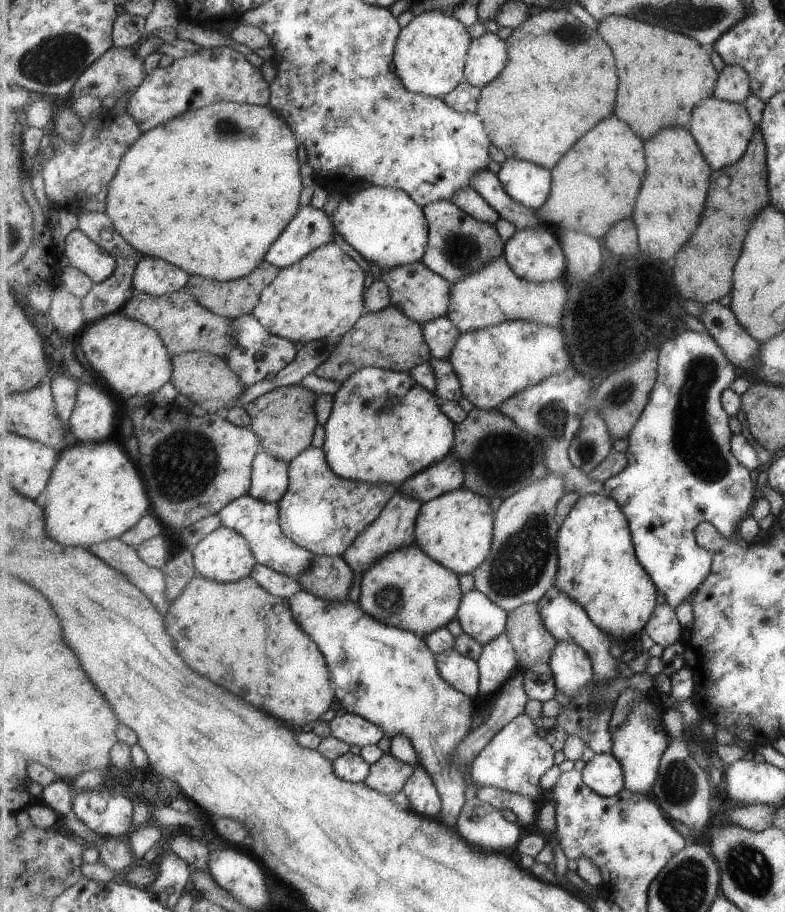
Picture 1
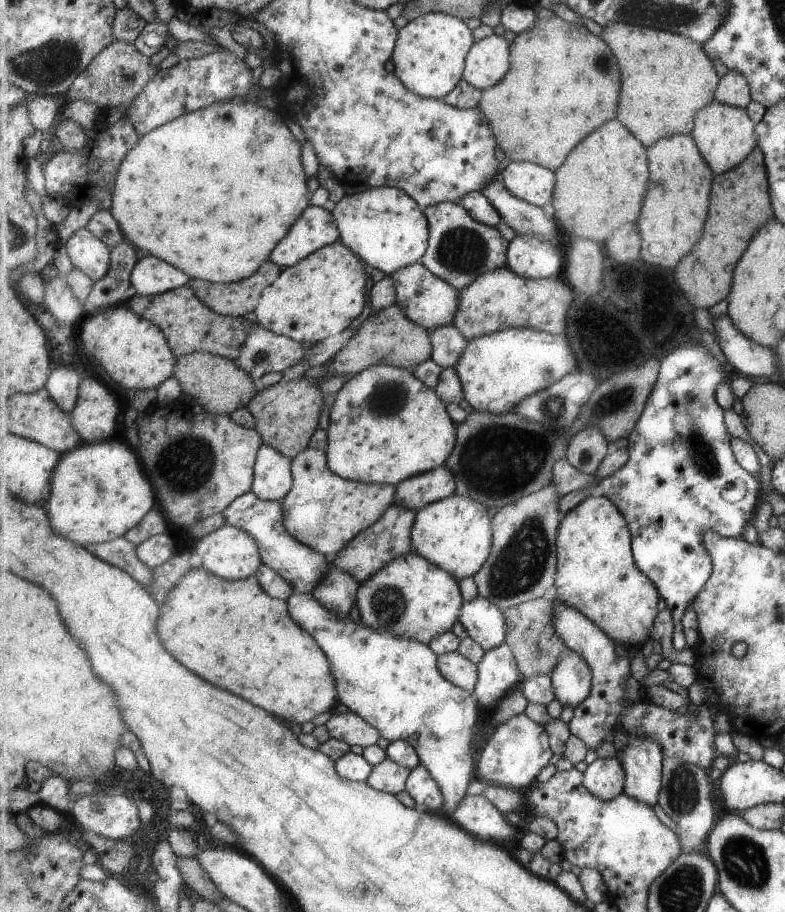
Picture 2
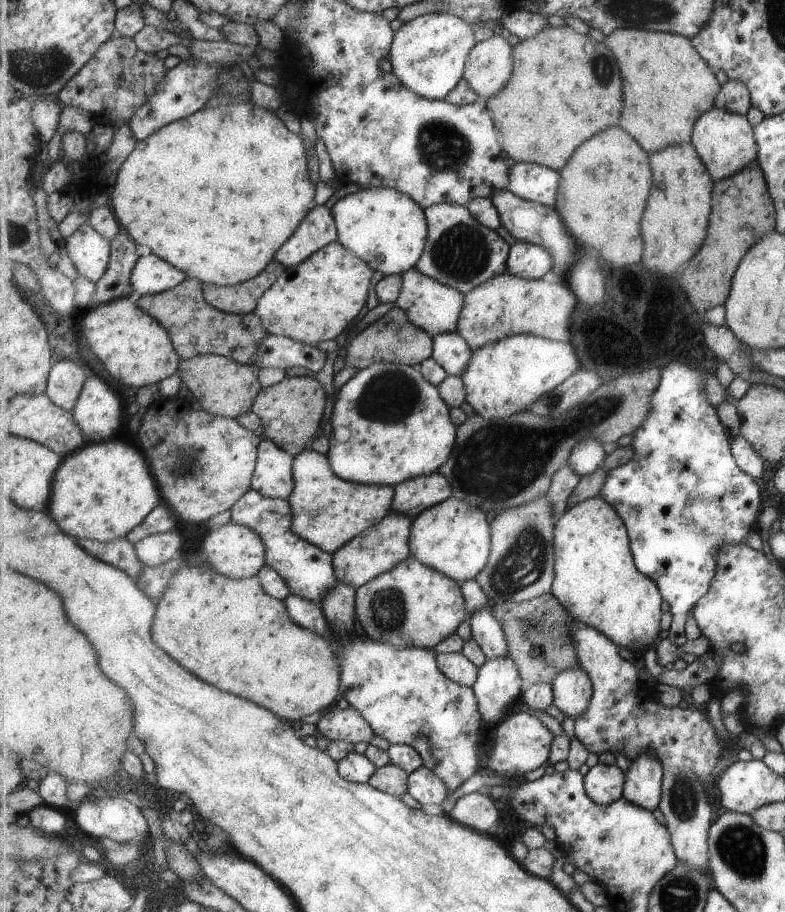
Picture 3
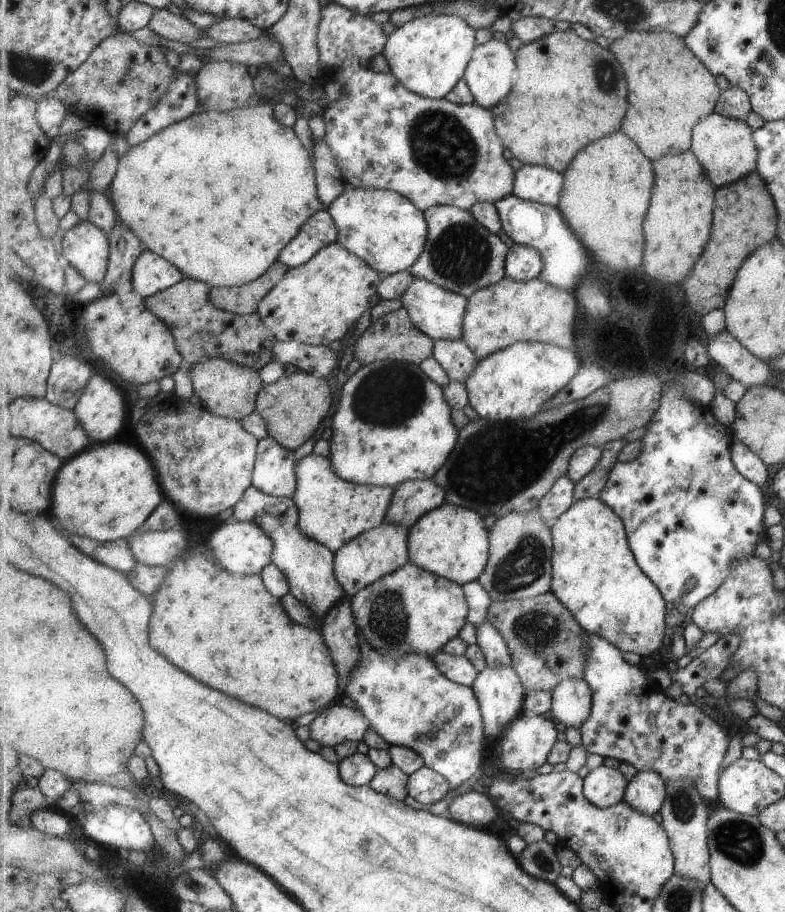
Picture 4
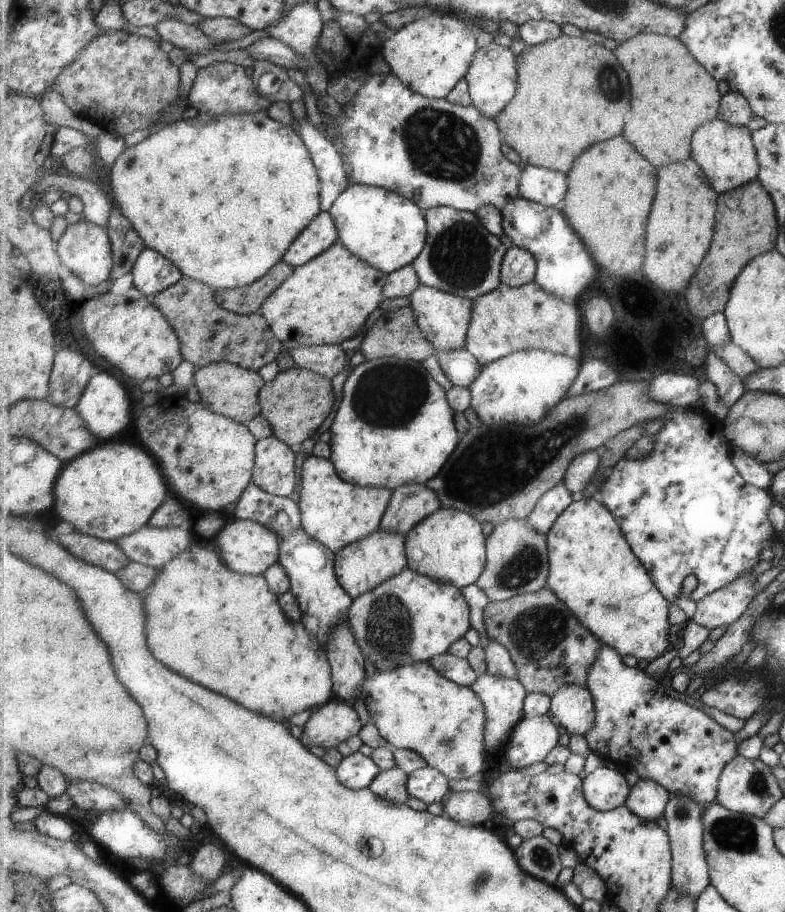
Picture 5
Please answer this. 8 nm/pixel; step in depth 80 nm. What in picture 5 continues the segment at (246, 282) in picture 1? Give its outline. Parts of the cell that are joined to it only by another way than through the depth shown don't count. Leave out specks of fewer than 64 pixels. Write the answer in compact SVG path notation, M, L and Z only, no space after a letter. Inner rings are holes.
M279 262L260 280L247 287L217 289L215 300L221 308L239 315L249 315L261 311L267 298L282 287L283 282L293 274L294 268L287 262Z

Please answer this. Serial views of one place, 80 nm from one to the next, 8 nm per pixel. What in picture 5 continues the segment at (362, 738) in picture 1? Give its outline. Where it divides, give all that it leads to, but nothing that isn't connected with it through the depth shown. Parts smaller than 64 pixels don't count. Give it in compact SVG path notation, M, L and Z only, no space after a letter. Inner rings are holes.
M331 699L312 712L303 726L301 740L307 748L319 746L328 750L358 735L363 727L361 716L352 705Z

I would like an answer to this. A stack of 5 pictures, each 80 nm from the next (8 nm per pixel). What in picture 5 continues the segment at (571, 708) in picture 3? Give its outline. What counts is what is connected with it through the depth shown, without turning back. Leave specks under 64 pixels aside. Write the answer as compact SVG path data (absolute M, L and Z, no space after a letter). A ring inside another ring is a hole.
M564 685L553 697L550 714L570 734L585 736L596 720L594 697L587 687Z

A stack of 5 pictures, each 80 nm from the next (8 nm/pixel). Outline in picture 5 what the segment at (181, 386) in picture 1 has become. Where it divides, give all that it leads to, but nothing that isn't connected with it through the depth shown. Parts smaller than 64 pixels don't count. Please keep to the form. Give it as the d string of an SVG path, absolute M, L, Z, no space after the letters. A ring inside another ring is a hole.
M215 362L196 368L193 378L193 385L200 393L201 403L207 409L243 424L248 424L255 416L262 415L260 393L265 384L266 381L259 375L259 371L227 362Z

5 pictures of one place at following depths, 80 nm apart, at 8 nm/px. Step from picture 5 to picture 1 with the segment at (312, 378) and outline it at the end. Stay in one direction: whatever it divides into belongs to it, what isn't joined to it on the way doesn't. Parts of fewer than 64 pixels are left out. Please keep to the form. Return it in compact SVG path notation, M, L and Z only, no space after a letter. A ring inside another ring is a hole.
M289 385L272 390L257 398L247 406L253 422L250 429L259 436L261 449L267 454L275 456L277 460L287 461L291 464L307 448L311 448L313 434L317 428L318 416L316 415L315 402L318 394L313 390L300 385Z

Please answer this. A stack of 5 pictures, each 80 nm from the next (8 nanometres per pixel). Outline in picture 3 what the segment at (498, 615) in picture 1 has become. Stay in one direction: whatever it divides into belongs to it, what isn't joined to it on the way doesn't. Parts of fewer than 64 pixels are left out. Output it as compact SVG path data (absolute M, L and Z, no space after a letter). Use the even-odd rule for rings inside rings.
M494 605L485 606L466 618L471 622L473 639L481 646L488 658L499 658L510 654L503 624L493 614Z

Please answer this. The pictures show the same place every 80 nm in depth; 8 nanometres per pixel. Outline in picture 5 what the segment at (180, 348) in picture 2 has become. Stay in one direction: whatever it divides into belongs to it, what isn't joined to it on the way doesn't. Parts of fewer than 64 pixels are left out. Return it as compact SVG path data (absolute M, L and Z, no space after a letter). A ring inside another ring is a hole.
M183 277L179 283L152 298L182 342L184 360L196 368L215 362L227 362L253 371L261 371L267 364L276 361L285 346L273 333L261 312L239 315L227 311L215 300L216 290L205 282Z

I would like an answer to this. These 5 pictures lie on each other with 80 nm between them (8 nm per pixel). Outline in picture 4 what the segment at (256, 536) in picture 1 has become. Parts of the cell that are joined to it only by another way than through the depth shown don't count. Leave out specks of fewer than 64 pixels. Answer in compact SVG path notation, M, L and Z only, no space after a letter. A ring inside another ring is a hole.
M252 484L247 489L246 494L243 495L243 498L234 506L233 519L237 521L254 522L268 532L268 535L274 540L274 559L272 562L286 574L290 582L290 592L295 595L295 598L305 602L307 608L310 608L312 614L316 615L317 619L321 619L321 624L323 624L326 616L346 598L347 594L335 574L335 553L328 546L308 537L299 528L300 512L294 498L268 495Z

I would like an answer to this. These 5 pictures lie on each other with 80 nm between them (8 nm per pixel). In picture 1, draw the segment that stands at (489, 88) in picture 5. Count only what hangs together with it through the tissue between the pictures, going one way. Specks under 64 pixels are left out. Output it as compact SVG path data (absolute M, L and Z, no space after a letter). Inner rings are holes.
M488 33L473 39L466 59L465 80L481 89L487 87L510 63L508 49L506 40L497 34Z

